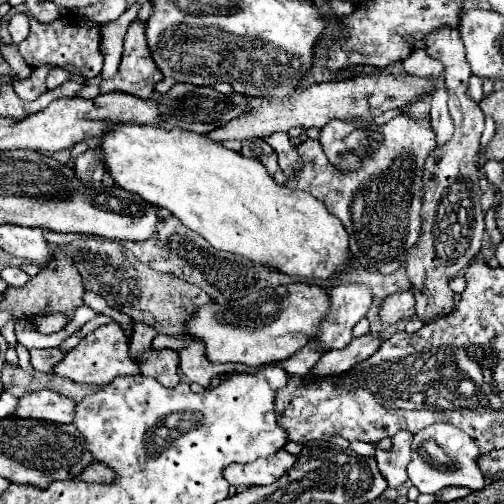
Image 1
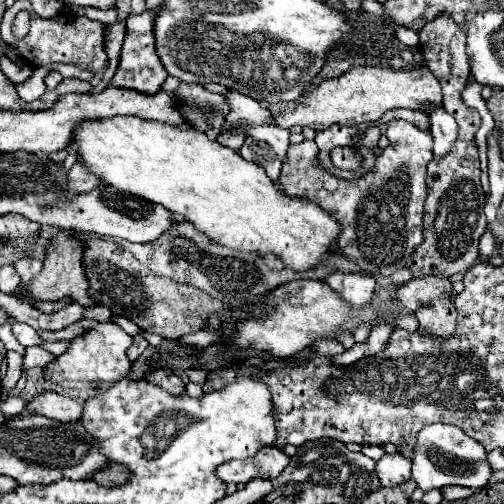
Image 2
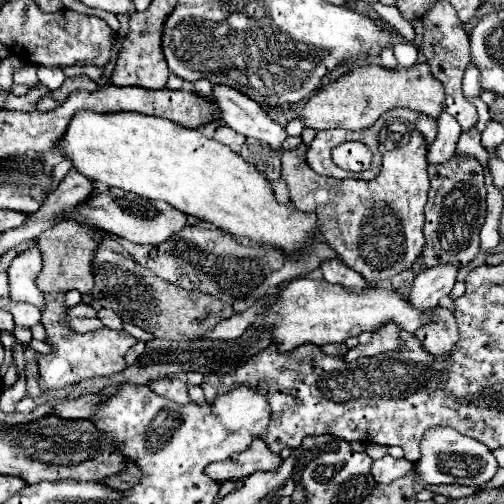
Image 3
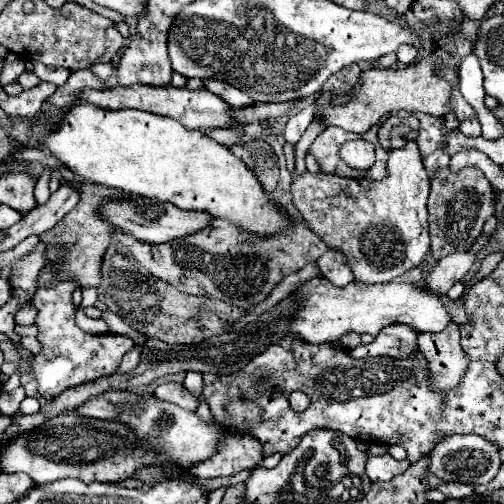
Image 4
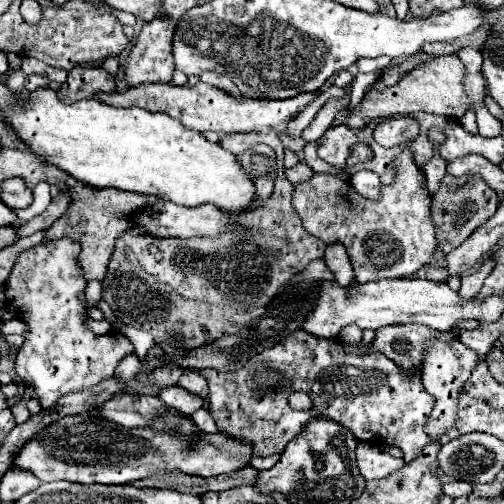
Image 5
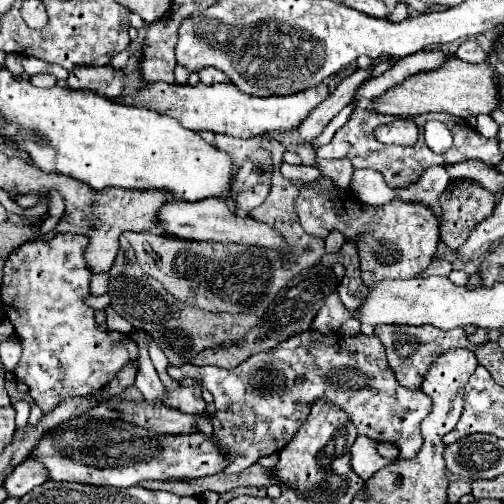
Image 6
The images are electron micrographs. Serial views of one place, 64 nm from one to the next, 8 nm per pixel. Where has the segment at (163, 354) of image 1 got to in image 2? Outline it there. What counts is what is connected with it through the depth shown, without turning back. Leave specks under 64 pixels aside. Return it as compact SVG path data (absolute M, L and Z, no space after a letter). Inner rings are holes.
M156 370L156 372L150 372L146 376L148 382L164 388L168 394L172 396L182 396L184 394L184 382L174 374L174 372L168 372L168 370Z

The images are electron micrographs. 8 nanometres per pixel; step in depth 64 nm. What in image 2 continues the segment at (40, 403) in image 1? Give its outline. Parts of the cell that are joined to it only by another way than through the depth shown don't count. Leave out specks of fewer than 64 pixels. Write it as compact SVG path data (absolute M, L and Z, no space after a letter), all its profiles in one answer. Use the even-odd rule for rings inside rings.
M44 392L28 402L26 410L48 416L58 422L76 422L82 416L86 400L84 398L68 398L56 392Z

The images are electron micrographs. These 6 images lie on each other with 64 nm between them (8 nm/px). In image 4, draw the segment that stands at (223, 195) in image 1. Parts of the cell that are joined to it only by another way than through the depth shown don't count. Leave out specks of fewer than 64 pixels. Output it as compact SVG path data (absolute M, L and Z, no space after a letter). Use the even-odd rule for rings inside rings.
M46 102L40 114L46 118L60 118L58 126L44 136L44 148L48 148L62 166L66 166L72 174L86 182L118 188L134 196L154 198L162 202L168 200L182 210L206 210L214 218L226 218L228 222L250 232L278 234L288 228L288 220L284 218L284 214L274 208L274 204L270 204L268 194L264 194L256 176L238 156L234 156L226 146L218 144L206 134L198 130L186 130L172 118L150 114L144 110L104 110L88 102L78 102L68 108L56 108L54 104Z

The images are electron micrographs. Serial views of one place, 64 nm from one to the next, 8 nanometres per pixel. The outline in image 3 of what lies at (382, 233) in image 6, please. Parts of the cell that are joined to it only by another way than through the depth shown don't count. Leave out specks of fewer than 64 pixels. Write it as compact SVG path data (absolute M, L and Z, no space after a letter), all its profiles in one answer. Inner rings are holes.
M412 130L404 146L386 152L380 176L370 182L320 176L302 160L306 150L308 146L298 146L282 154L282 180L290 188L292 204L300 212L318 216L316 224L326 244L338 252L348 268L362 274L370 284L408 270L420 258L426 244L422 228L430 180L426 172L428 148L422 134Z

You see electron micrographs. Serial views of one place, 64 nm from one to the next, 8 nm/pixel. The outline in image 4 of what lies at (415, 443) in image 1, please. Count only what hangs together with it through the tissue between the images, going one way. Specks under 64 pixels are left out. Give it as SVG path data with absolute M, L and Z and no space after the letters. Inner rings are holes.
M468 434L468 436L446 436L442 438L430 452L430 466L428 470L436 474L444 482L464 482L464 484L488 484L498 468L502 466L500 462L500 450L490 442L484 440L482 436Z

